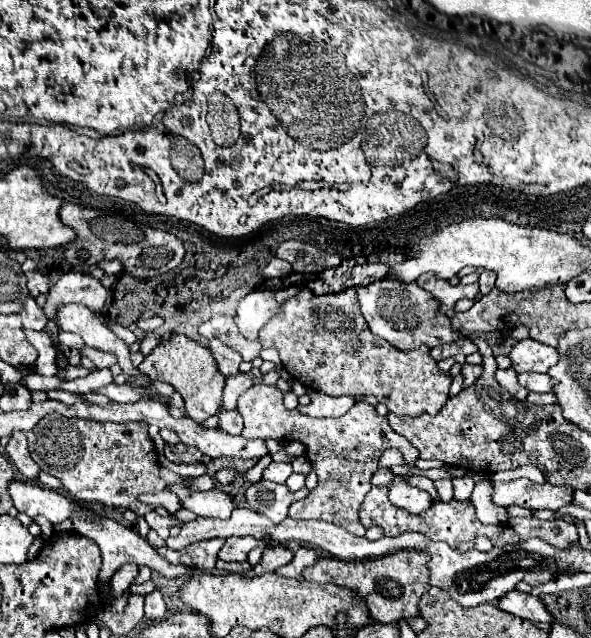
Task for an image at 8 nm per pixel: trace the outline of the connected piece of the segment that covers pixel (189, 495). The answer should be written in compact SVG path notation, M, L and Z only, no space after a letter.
M173 484L173 486L169 486L169 490L179 496L181 508L191 510L197 516L227 518L235 510L233 498L217 488L211 488L207 492L199 492L199 490L187 488L183 484Z

